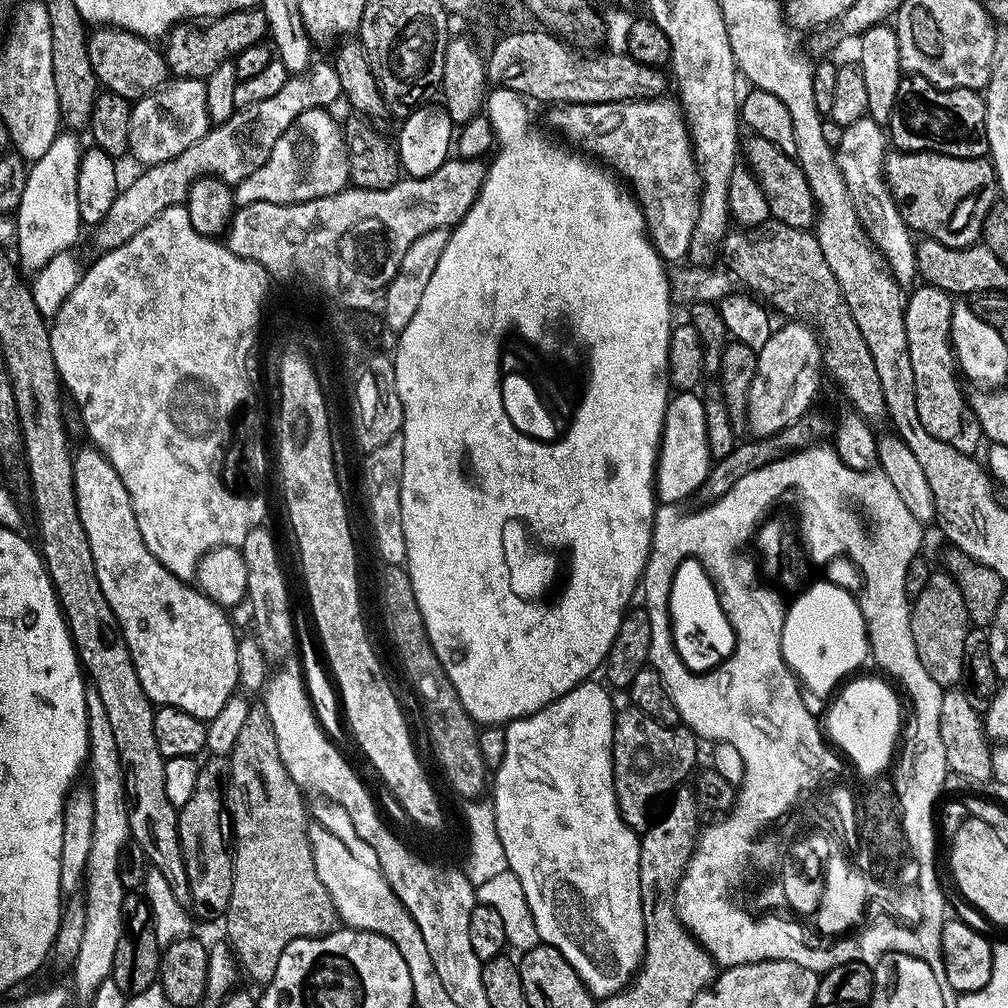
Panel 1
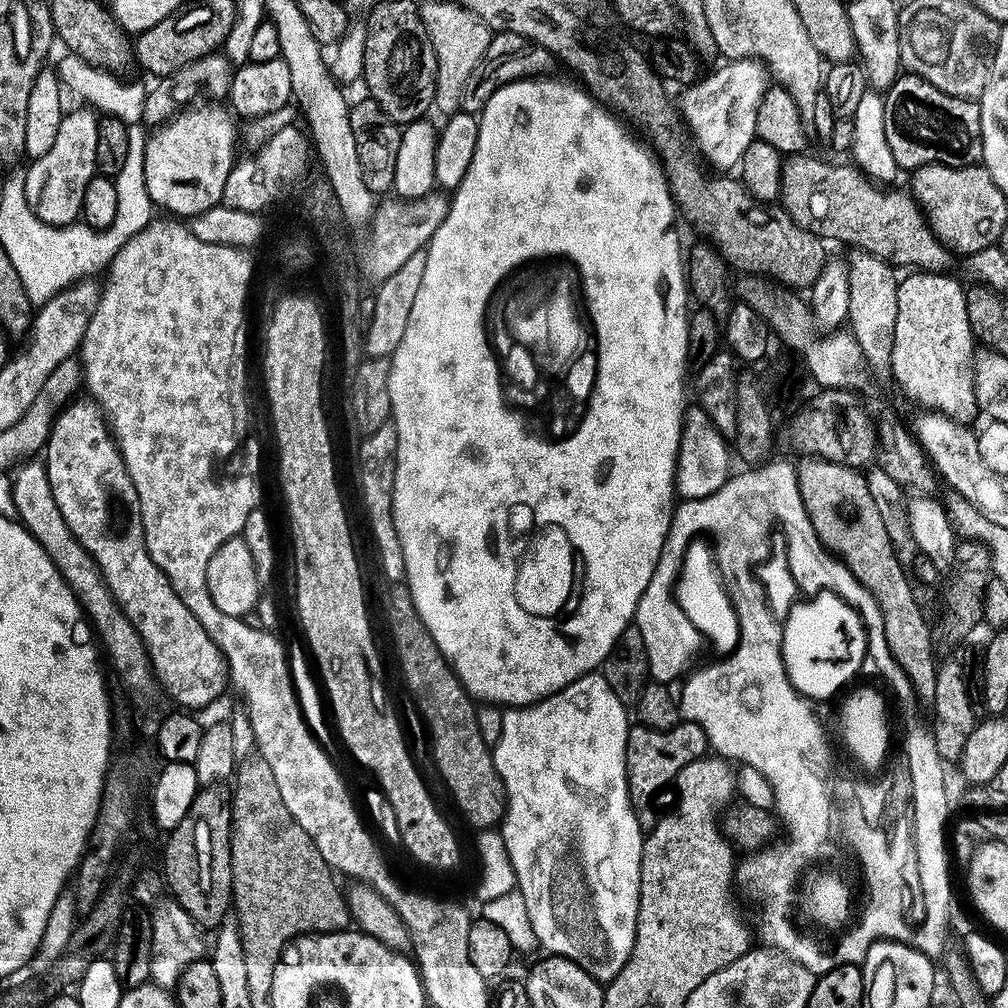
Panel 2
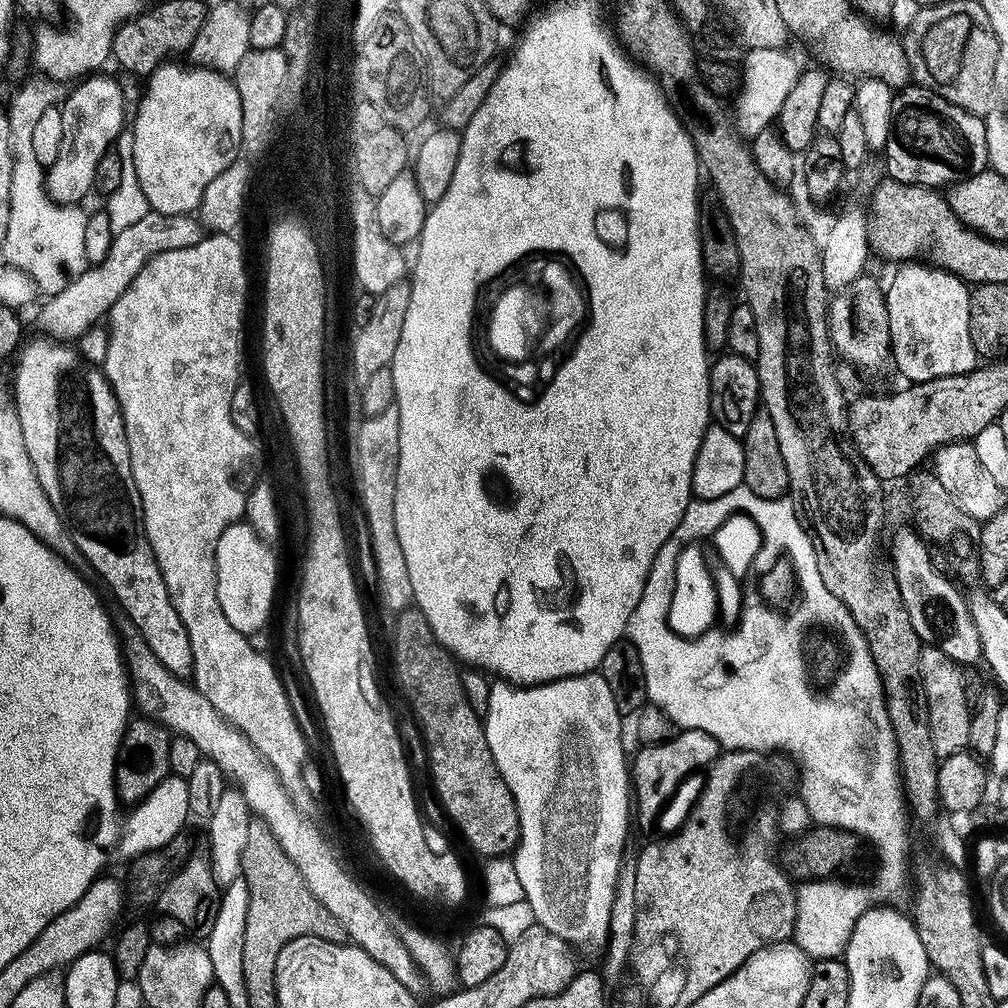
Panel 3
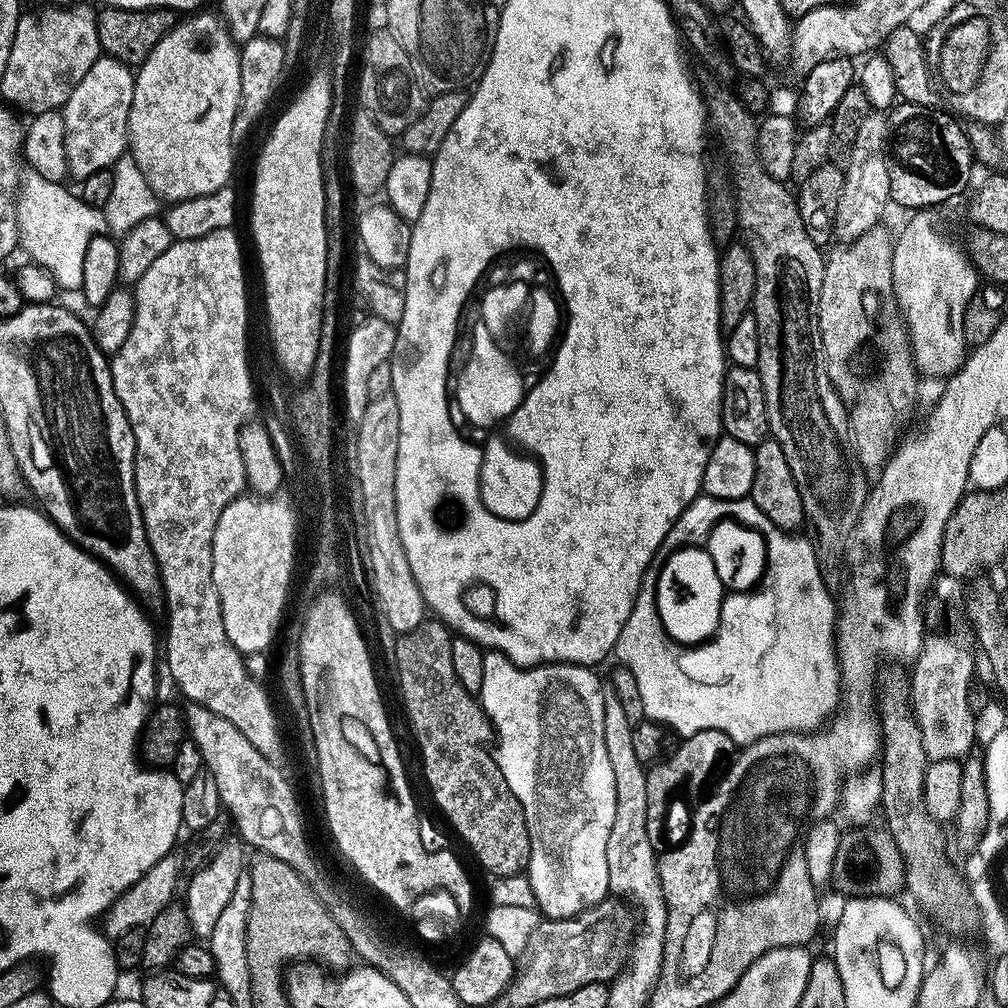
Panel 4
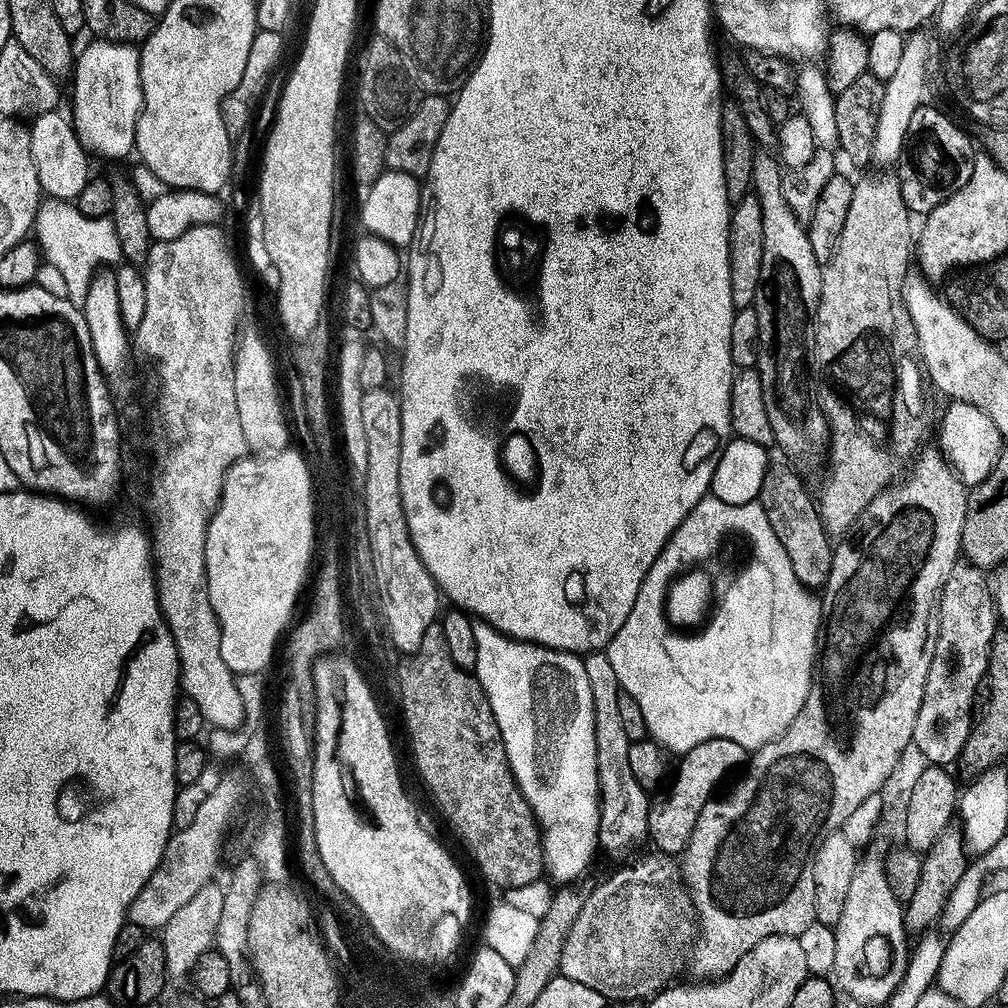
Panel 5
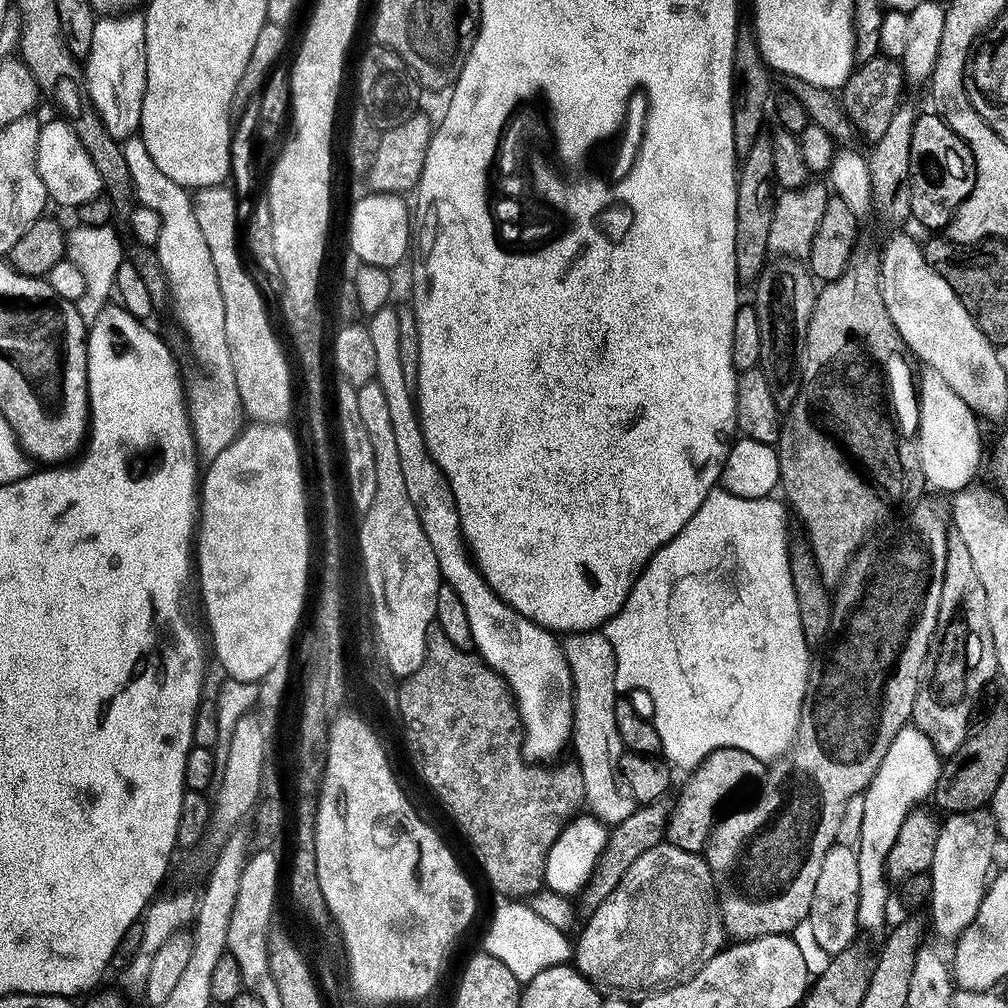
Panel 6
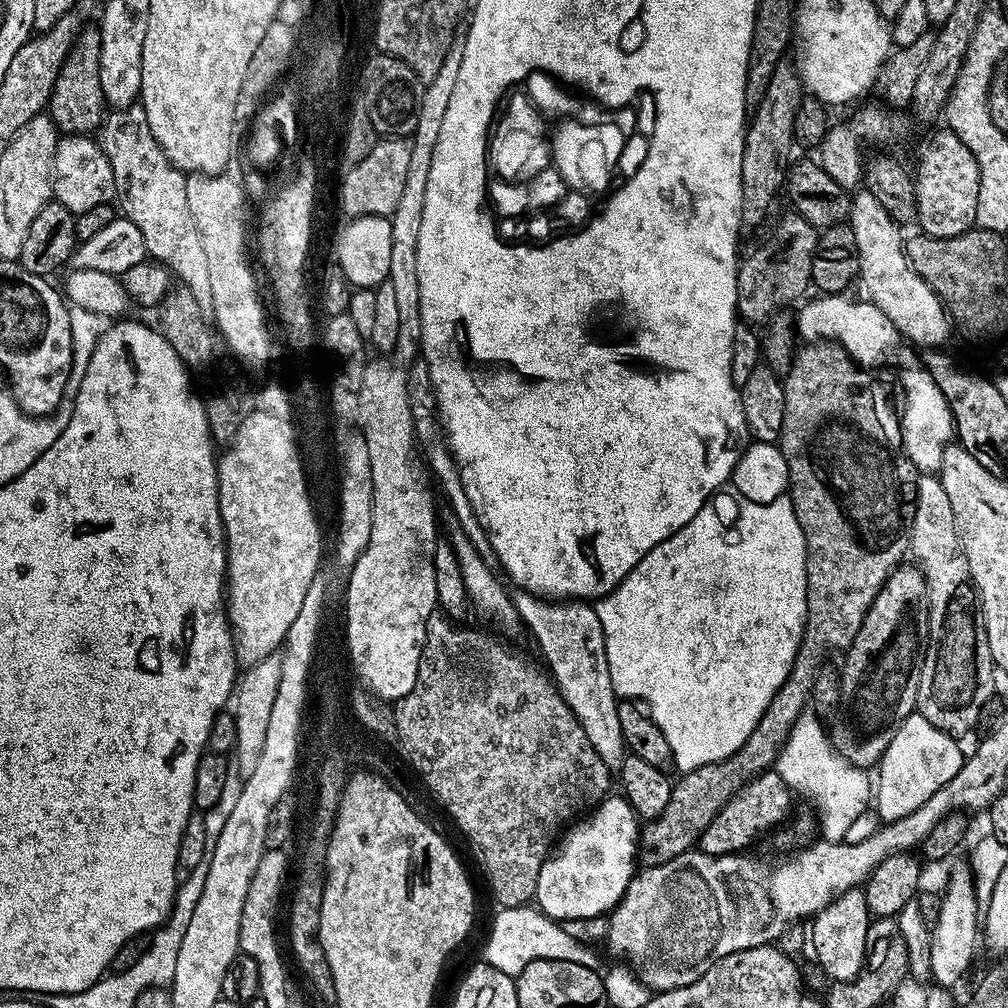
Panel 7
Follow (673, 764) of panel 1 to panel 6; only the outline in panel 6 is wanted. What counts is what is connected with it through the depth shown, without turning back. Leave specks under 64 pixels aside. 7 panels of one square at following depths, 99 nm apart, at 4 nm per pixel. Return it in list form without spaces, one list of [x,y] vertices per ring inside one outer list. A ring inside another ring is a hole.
[[[719,748],[711,752],[698,767],[687,773],[688,781],[680,792],[680,797],[670,808],[668,827],[666,829],[667,843],[678,846],[678,850],[703,853],[708,846],[708,838],[717,823],[716,811],[720,803],[735,790],[739,784],[747,780],[759,781],[765,775],[766,764],[746,750],[737,748]]]

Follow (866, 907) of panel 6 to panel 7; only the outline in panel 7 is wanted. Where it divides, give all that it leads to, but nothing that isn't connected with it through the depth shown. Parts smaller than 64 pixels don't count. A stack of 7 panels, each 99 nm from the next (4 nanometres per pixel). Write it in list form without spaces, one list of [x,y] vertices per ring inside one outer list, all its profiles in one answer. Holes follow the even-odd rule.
[[[912,711],[902,722],[902,726],[898,726],[890,746],[884,751],[884,756],[878,765],[880,781],[876,780],[874,784],[874,811],[879,819],[887,822],[902,818],[918,810],[918,806],[922,806],[922,802],[926,802],[926,798],[930,798],[934,790],[946,786],[946,782],[950,782],[950,778],[958,774],[966,759],[965,753],[960,753],[960,748],[956,744],[959,743],[953,737],[938,730],[938,726],[930,726],[930,722],[926,722],[926,718],[922,718],[919,712]]]

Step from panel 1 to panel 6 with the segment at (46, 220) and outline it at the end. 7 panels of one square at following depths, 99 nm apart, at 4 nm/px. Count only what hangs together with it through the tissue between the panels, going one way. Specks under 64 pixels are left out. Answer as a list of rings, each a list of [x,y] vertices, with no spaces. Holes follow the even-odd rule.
[[[124,13],[97,19],[93,41],[84,60],[84,86],[93,109],[114,139],[127,140],[139,131],[145,98],[146,48],[143,13]]]

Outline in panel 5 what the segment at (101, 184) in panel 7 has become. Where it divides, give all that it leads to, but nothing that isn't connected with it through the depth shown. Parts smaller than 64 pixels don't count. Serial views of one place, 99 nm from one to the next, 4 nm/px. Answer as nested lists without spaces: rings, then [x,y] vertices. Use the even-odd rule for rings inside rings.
[[[60,110],[43,113],[31,121],[30,154],[34,158],[34,170],[38,170],[38,182],[41,193],[54,200],[75,201],[78,194],[82,194],[82,186],[90,178],[88,172],[89,153],[79,142],[77,132],[73,128],[73,121],[65,117]]]

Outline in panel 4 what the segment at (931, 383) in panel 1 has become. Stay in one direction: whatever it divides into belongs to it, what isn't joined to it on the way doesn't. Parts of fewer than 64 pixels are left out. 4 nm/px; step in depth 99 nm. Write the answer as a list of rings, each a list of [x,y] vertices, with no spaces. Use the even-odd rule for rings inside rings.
[[[916,210],[911,213],[912,216],[908,220],[908,225],[901,230],[900,236],[895,237],[894,243],[894,262],[892,263],[892,285],[894,286],[894,294],[896,300],[900,304],[900,310],[904,313],[904,323],[908,325],[908,341],[912,344],[912,360],[916,364],[917,369],[921,373],[924,372],[928,376],[940,376],[939,378],[947,378],[952,375],[953,372],[957,372],[958,369],[964,365],[964,357],[966,355],[966,337],[964,334],[964,311],[973,303],[972,295],[976,292],[976,287],[982,284],[982,277],[979,272],[976,271],[975,264],[972,263],[972,257],[966,251],[963,243],[959,244],[952,236],[947,236],[944,233],[944,220],[939,216],[939,211],[936,210]]]

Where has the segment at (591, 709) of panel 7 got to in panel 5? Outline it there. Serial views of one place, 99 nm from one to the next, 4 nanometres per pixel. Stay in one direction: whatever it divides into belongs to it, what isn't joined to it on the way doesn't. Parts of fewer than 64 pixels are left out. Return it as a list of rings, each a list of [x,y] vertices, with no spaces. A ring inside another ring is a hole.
[[[603,651],[583,657],[586,678],[590,678],[590,694],[594,694],[594,726],[596,727],[596,761],[600,783],[600,839],[599,847],[612,856],[620,856],[640,843],[648,835],[649,793],[634,778],[630,771],[629,740],[622,730],[622,718],[618,714],[620,683],[610,666],[610,658]]]

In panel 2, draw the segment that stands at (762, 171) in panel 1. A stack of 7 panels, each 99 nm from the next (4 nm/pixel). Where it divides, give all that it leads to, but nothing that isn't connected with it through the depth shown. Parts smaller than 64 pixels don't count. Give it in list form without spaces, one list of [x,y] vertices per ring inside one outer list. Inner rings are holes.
[[[792,154],[785,159],[779,199],[784,213],[802,230],[824,242],[841,240],[891,266],[909,264],[912,270],[941,274],[951,269],[953,253],[932,233],[924,209],[911,194],[887,192],[887,187],[877,186],[855,163],[827,164],[808,155]]]

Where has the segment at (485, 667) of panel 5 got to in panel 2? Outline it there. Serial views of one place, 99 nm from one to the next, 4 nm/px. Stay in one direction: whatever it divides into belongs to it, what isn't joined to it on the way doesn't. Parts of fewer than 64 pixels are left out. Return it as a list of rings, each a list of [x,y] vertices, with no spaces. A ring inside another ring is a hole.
[[[599,671],[588,672],[582,678],[570,682],[562,690],[536,704],[512,706],[504,712],[502,736],[492,748],[492,761],[496,763],[498,774],[504,783],[504,792],[508,796],[508,807],[504,810],[502,835],[510,862],[514,866],[516,886],[526,898],[526,910],[530,913],[530,926],[534,926],[537,945],[545,953],[554,956],[565,956],[582,970],[586,970],[595,980],[607,982],[613,980],[626,966],[630,950],[634,946],[636,919],[638,918],[638,898],[640,897],[640,867],[642,866],[642,846],[645,833],[640,832],[640,820],[636,817],[637,809],[628,793],[626,778],[626,742],[628,741],[629,709],[620,701],[618,694],[610,690],[610,682]]]

